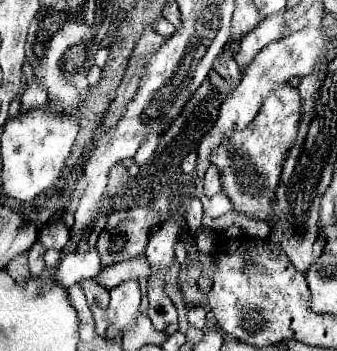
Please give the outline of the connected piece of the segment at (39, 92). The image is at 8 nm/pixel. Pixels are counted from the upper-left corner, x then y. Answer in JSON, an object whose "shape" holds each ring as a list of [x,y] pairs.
{"shape":[[[36,79],[34,85],[28,85],[28,87],[24,89],[20,101],[22,101],[22,109],[24,109],[24,111],[32,111],[32,109],[40,109],[40,107],[44,107],[44,103],[48,101],[44,85]]]}

